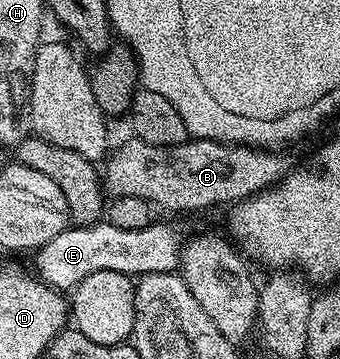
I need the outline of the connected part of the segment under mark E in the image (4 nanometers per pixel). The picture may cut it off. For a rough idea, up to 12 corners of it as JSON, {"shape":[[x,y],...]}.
{"shape":[[151,223],[74,225],[33,254],[47,285],[179,268],[184,236]]}

